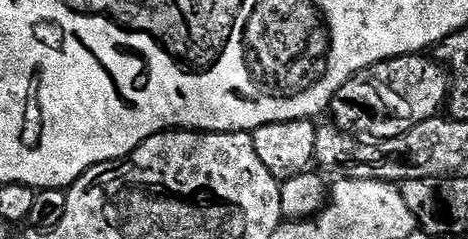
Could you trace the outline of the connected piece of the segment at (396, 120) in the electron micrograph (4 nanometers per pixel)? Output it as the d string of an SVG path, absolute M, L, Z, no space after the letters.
M410 53L407 57L393 57L360 70L332 99L328 113L346 133L355 133L358 137L379 137L386 141L389 137L405 138L420 123L439 116L443 112L450 95L450 74L445 65L433 56Z

